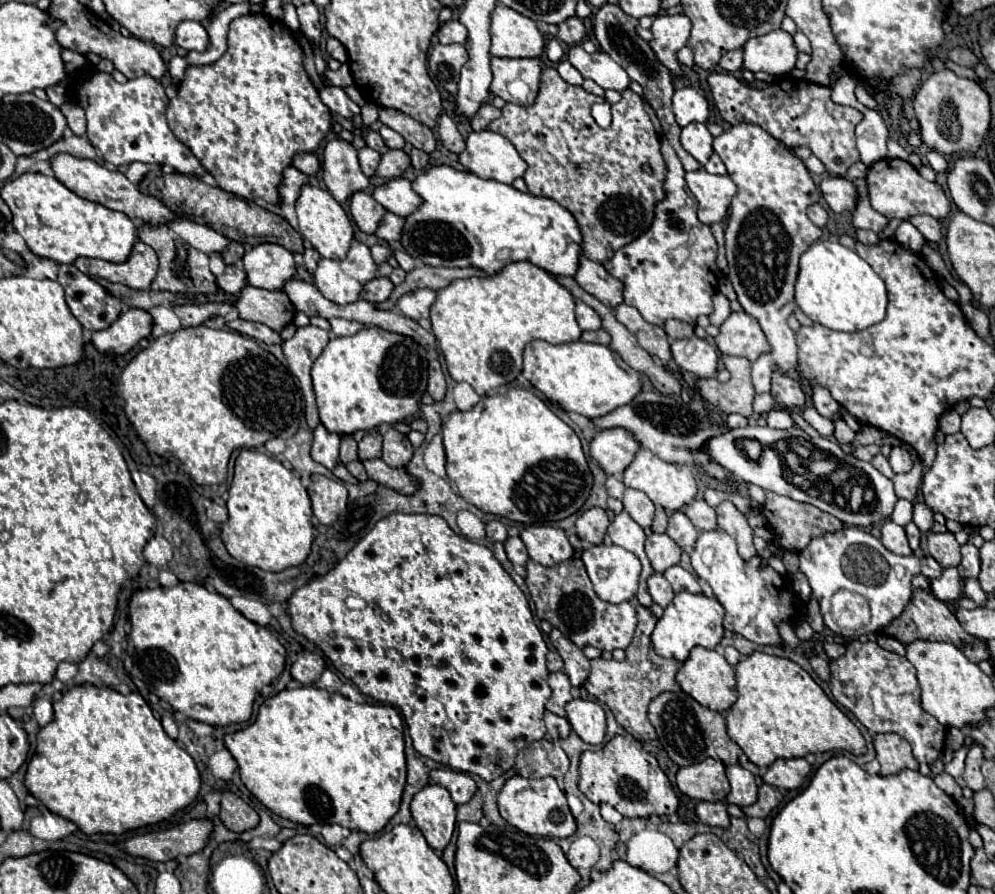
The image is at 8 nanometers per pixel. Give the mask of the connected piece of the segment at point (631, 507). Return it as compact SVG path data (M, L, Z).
M625 489L623 507L625 507L625 511L631 515L631 519L633 519L635 523L639 523L643 529L645 529L645 527L651 527L655 507L653 507L651 499L649 499L645 493L641 493L641 491L637 491L637 489Z

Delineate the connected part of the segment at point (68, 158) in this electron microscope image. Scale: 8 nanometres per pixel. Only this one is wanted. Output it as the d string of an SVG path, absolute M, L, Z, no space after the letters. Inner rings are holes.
M57 153L57 155L51 157L51 169L53 169L55 177L67 189L77 193L79 197L101 203L101 205L105 205L107 209L113 209L113 211L121 211L131 219L139 217L149 225L157 225L157 223L169 223L171 219L178 218L159 199L155 199L151 195L143 195L121 171L109 171L109 169L101 167L99 163L95 163L91 159L79 159L79 157L73 157L69 153Z

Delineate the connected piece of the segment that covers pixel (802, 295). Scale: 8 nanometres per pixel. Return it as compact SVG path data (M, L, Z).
M817 241L801 255L795 303L811 321L827 329L853 333L883 321L887 289L883 279L855 251L843 247L839 241Z

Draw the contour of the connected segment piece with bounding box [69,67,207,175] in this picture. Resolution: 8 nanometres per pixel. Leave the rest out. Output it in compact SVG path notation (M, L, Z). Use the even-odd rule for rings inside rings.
M89 67L83 81L69 87L69 101L85 111L87 139L97 151L101 151L103 159L113 163L115 167L139 161L169 165L183 175L207 173L201 161L189 151L189 147L185 147L167 127L165 109L169 99L157 79L143 75L137 79L129 79L125 85L121 85L109 73Z

